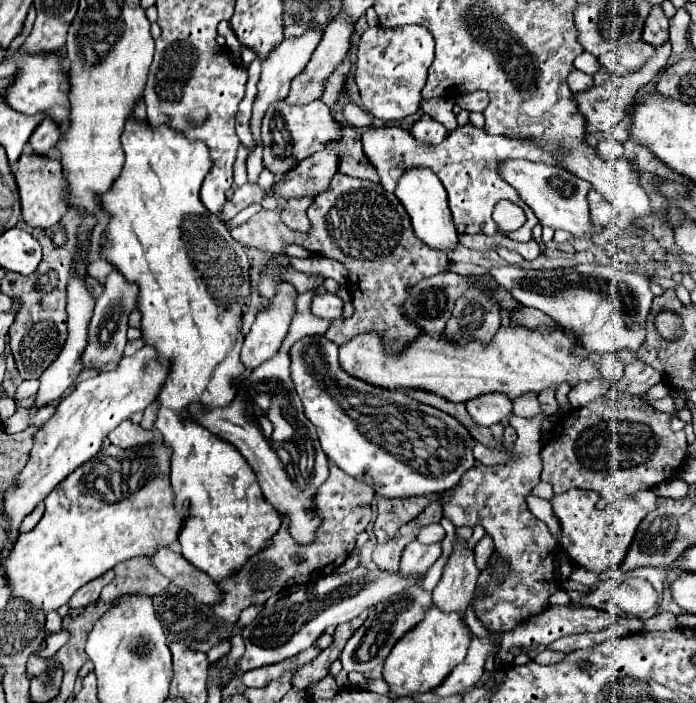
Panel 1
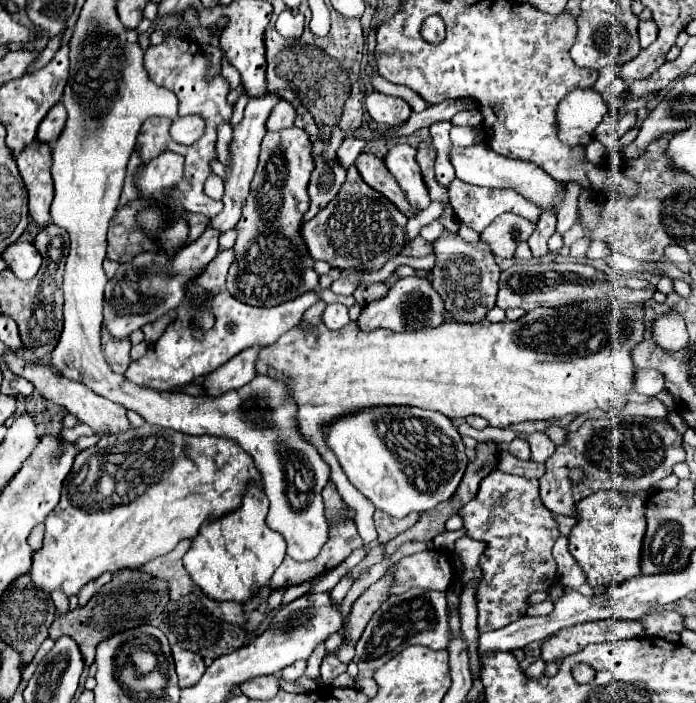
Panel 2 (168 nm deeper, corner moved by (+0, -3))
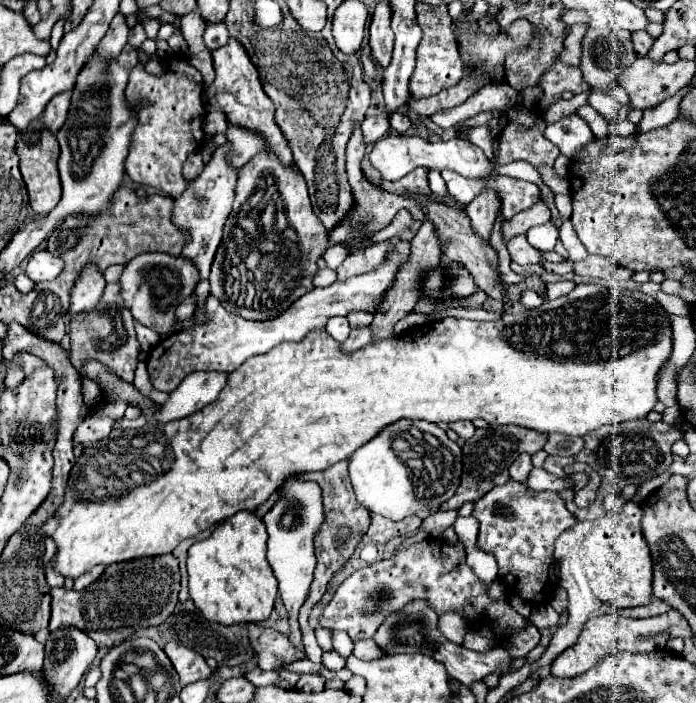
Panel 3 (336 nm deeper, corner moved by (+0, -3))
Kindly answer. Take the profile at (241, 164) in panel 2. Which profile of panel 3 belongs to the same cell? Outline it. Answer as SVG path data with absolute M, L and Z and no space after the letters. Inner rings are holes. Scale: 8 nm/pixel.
M226 142L222 144L212 160L206 164L204 172L192 182L192 192L186 192L180 200L174 202L174 222L190 232L190 244L186 244L186 248L182 250L182 256L188 256L190 260L196 260L196 266L200 268L200 278L208 278L210 274L210 266L212 260L216 256L216 250L222 242L222 230L224 224L232 212L232 202L234 202L234 192L236 192L236 180L238 180L238 170L228 164L230 162L230 148L232 144ZM206 198L206 206L200 208L198 200Z

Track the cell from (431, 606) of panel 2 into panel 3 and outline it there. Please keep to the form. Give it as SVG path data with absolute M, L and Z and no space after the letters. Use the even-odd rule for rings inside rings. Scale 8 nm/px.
M412 600L408 602L402 610L392 612L390 616L384 618L384 622L380 624L380 628L374 634L374 642L380 646L380 650L386 656L392 654L400 654L400 652L420 652L420 654L428 654L440 662L444 662L448 676L460 680L462 684L470 686L474 680L486 678L490 672L504 672L510 668L510 656L508 652L498 646L492 652L486 654L476 654L464 646L458 646L454 642L450 642L440 630L438 630L438 614L436 610L430 606L428 600Z

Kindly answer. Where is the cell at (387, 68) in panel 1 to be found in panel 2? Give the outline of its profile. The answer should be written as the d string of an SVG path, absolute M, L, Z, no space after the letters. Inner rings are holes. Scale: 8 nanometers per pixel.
M372 92L366 98L366 110L374 122L384 126L400 126L412 114L410 106L402 98L386 96L382 92Z

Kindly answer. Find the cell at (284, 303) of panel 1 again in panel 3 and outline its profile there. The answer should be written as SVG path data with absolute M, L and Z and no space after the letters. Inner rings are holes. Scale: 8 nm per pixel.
M192 372L170 394L170 400L160 412L160 422L170 422L198 412L222 392L228 382L226 372Z

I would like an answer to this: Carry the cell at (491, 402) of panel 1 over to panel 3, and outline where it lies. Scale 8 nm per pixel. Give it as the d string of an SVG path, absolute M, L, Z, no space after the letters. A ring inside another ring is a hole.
M462 420L462 422L454 422L454 424L450 424L450 428L460 436L460 438L464 438L464 440L468 440L474 432L476 432L476 426L470 422L470 420Z

